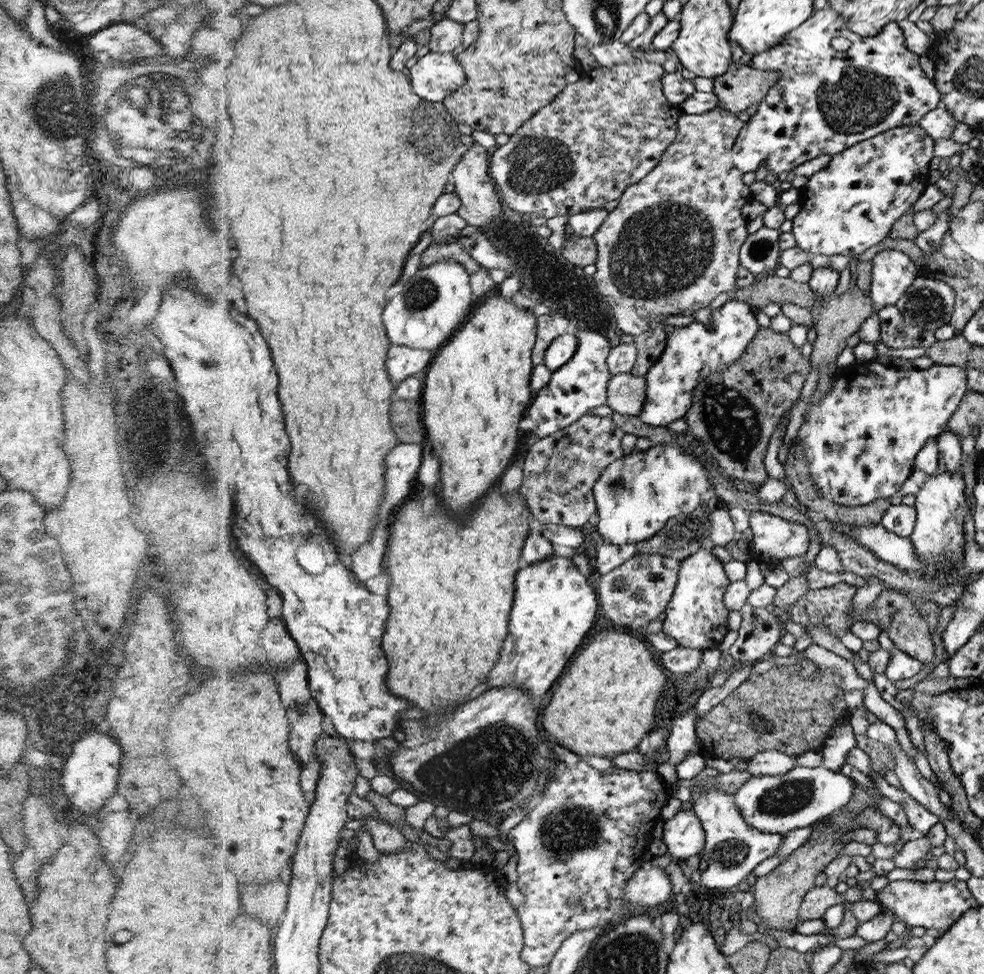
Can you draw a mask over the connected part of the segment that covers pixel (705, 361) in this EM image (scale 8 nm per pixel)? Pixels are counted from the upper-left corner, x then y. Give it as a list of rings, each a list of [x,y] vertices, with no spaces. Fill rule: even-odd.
[[[730,299],[711,312],[708,324],[695,321],[683,327],[662,325],[669,337],[660,360],[645,373],[646,400],[638,417],[646,424],[657,427],[667,427],[674,420],[684,418],[693,408],[694,389],[698,384],[706,380],[710,373],[737,364],[744,356],[746,348],[757,336],[757,311],[749,302]]]

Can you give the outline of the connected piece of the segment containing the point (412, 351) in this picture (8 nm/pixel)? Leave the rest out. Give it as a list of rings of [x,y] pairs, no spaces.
[[[394,345],[389,352],[389,369],[394,383],[401,385],[412,376],[427,372],[436,353],[426,349]]]

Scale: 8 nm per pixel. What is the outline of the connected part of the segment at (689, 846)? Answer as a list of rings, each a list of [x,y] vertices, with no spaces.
[[[681,810],[674,817],[664,821],[662,840],[668,854],[686,860],[699,854],[705,846],[704,827],[698,815],[692,810]]]

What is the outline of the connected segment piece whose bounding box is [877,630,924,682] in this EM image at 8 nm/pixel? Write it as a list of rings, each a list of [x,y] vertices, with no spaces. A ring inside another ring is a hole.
[[[881,630],[877,641],[880,643],[881,648],[884,648],[884,652],[890,650],[890,653],[893,655],[885,672],[886,677],[890,681],[894,682],[902,680],[902,678],[912,678],[912,676],[916,676],[916,674],[922,672],[924,663],[896,647],[885,631]]]

